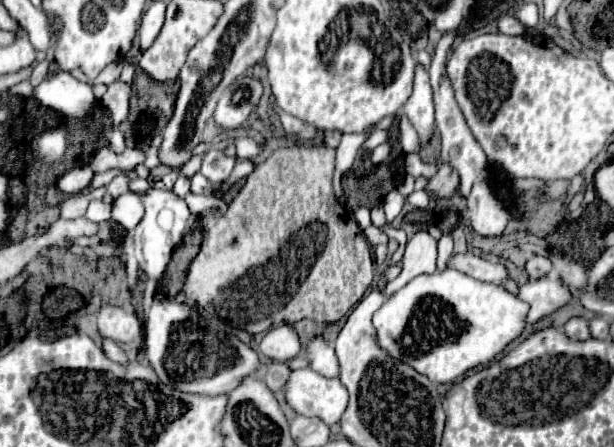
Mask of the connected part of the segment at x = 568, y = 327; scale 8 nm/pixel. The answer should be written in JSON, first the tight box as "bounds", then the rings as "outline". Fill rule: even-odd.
{"bounds":[565,318,591,340],"outline":[[[571,318],[571,320],[565,324],[565,334],[567,334],[571,340],[587,340],[587,338],[591,338],[589,322],[587,322],[585,318]]]}

